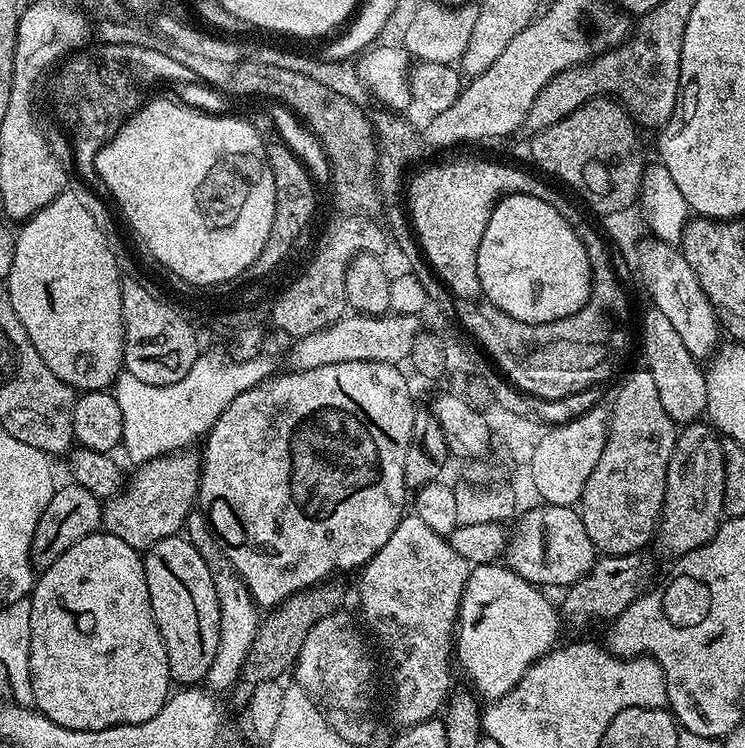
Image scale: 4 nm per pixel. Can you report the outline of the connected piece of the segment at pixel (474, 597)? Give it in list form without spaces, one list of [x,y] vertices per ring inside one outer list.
[[[500,562],[477,564],[469,571],[460,612],[456,616],[454,660],[458,668],[460,663],[461,670],[468,675],[473,688],[471,691],[477,697],[488,702],[501,700],[503,696],[510,694],[510,690],[514,690],[514,686],[518,686],[535,660],[542,659],[557,647],[556,639],[559,638],[560,626],[562,627],[561,613],[557,605],[552,605],[540,592],[543,591],[537,585],[526,582],[526,578]]]

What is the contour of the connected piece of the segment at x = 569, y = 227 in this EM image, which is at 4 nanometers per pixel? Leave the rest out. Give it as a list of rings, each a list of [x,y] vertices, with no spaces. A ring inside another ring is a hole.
[[[513,192],[511,196],[497,199],[490,218],[483,225],[484,233],[478,246],[478,282],[483,299],[523,324],[549,324],[582,310],[592,289],[594,265],[586,254],[586,246],[578,238],[573,221],[568,221],[564,214],[550,202],[525,192]]]

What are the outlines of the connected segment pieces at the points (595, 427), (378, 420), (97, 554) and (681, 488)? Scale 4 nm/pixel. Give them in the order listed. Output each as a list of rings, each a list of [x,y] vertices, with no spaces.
[[[607,407],[592,408],[550,429],[536,440],[530,471],[534,474],[543,503],[567,508],[579,505],[582,490],[586,490],[586,478],[590,478],[594,466],[598,466],[598,458],[602,458],[602,450],[606,446],[609,415]]]
[[[338,362],[337,364],[331,364],[330,366],[322,366],[321,368],[311,368],[310,370],[302,370],[297,372],[295,370],[285,371],[283,374],[277,374],[271,379],[264,381],[263,384],[258,384],[252,389],[247,389],[244,393],[239,394],[230,402],[230,406],[226,407],[226,410],[218,418],[217,422],[207,432],[206,439],[203,441],[204,452],[202,451],[202,463],[200,465],[200,494],[198,497],[198,504],[201,509],[209,510],[213,508],[214,511],[220,512],[224,508],[224,504],[230,511],[236,515],[236,520],[240,523],[240,532],[244,536],[248,536],[248,540],[256,548],[261,548],[264,552],[232,552],[231,560],[236,571],[239,572],[241,579],[244,580],[244,584],[248,587],[249,594],[256,604],[261,609],[273,610],[279,607],[284,600],[289,596],[294,595],[296,592],[301,592],[304,589],[319,585],[321,582],[327,581],[331,572],[348,572],[351,568],[356,570],[363,569],[370,558],[374,558],[374,554],[378,554],[378,550],[382,550],[382,546],[386,546],[386,538],[390,538],[390,534],[394,534],[394,530],[398,526],[398,522],[404,519],[406,515],[406,509],[404,509],[404,499],[409,499],[410,489],[407,484],[404,483],[404,471],[406,470],[406,450],[410,446],[412,441],[412,427],[416,421],[416,413],[418,411],[417,405],[412,405],[412,392],[408,389],[408,380],[400,373],[401,369],[395,364],[387,364],[386,362]]]
[[[103,530],[91,532],[82,542],[74,542],[70,550],[66,550],[61,556],[46,569],[39,573],[34,587],[30,593],[32,609],[30,610],[30,672],[33,682],[35,707],[46,718],[58,722],[58,726],[66,726],[70,730],[106,730],[119,724],[141,724],[168,701],[170,695],[170,677],[168,674],[168,659],[166,658],[166,646],[162,642],[160,628],[150,606],[150,590],[146,586],[146,574],[141,553],[132,548],[122,538]]]
[[[692,422],[679,429],[674,446],[674,454],[668,463],[666,474],[666,494],[664,495],[664,510],[658,525],[658,544],[672,555],[672,558],[685,556],[687,552],[698,550],[719,530],[724,516],[724,455],[720,445],[721,437],[708,422]]]

